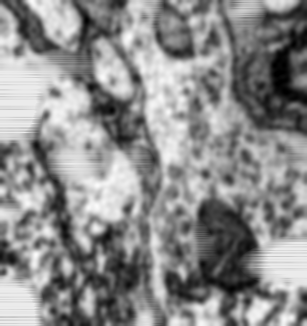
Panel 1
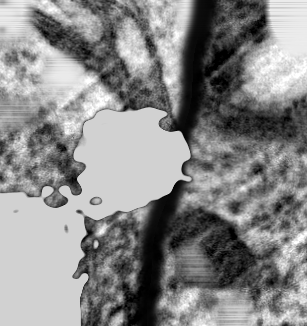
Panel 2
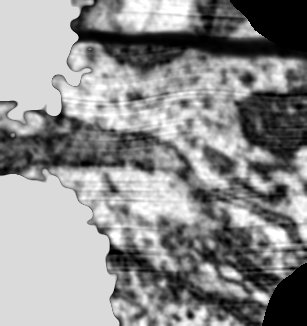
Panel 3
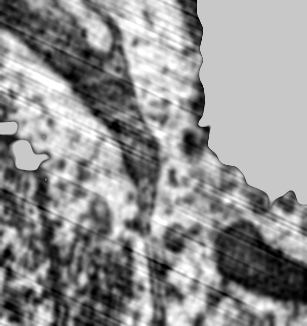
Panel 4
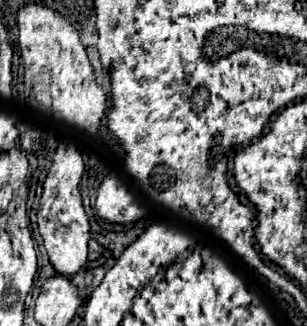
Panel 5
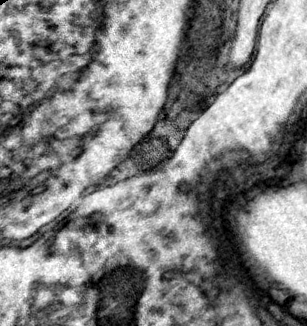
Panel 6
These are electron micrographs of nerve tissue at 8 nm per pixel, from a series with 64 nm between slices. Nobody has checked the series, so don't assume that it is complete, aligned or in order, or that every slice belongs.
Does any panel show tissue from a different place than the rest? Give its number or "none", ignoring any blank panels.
5

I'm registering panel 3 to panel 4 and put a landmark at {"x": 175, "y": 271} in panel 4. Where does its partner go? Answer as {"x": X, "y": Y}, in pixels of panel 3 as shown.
{"x": 256, "y": 184}

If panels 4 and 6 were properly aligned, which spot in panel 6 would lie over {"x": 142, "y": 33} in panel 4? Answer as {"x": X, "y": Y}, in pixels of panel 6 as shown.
{"x": 261, "y": 88}

